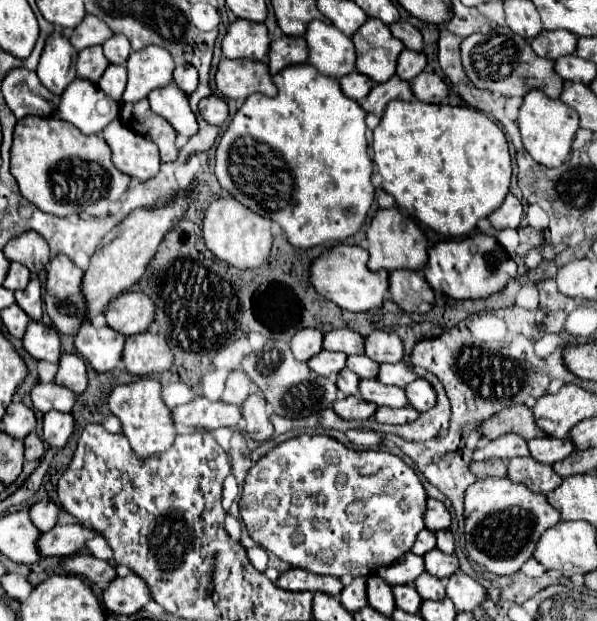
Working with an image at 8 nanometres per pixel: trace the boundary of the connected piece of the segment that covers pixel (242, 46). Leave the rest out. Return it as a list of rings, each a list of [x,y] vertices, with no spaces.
[[[235,20],[221,44],[223,56],[229,60],[247,58],[247,60],[267,60],[269,50],[269,34],[265,24],[257,24],[251,20]]]

